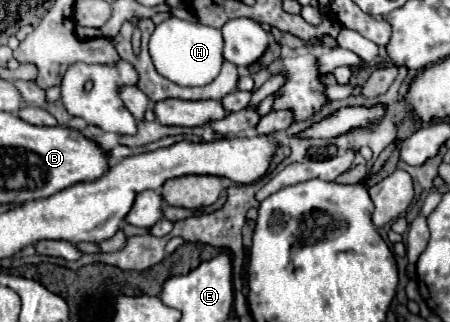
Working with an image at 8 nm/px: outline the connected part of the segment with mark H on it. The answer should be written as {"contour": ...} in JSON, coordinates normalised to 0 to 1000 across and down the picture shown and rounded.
{"contour":[[[382,50],[347,81],[347,93],[333,112],[329,149],[333,149],[333,174],[338,174],[338,193],[351,217],[351,230],[396,267],[467,261],[489,230],[489,211],[498,193],[498,174],[493,174],[498,124],[493,124],[489,93],[480,93],[471,81],[453,81],[444,68],[400,62],[391,50]]]}

